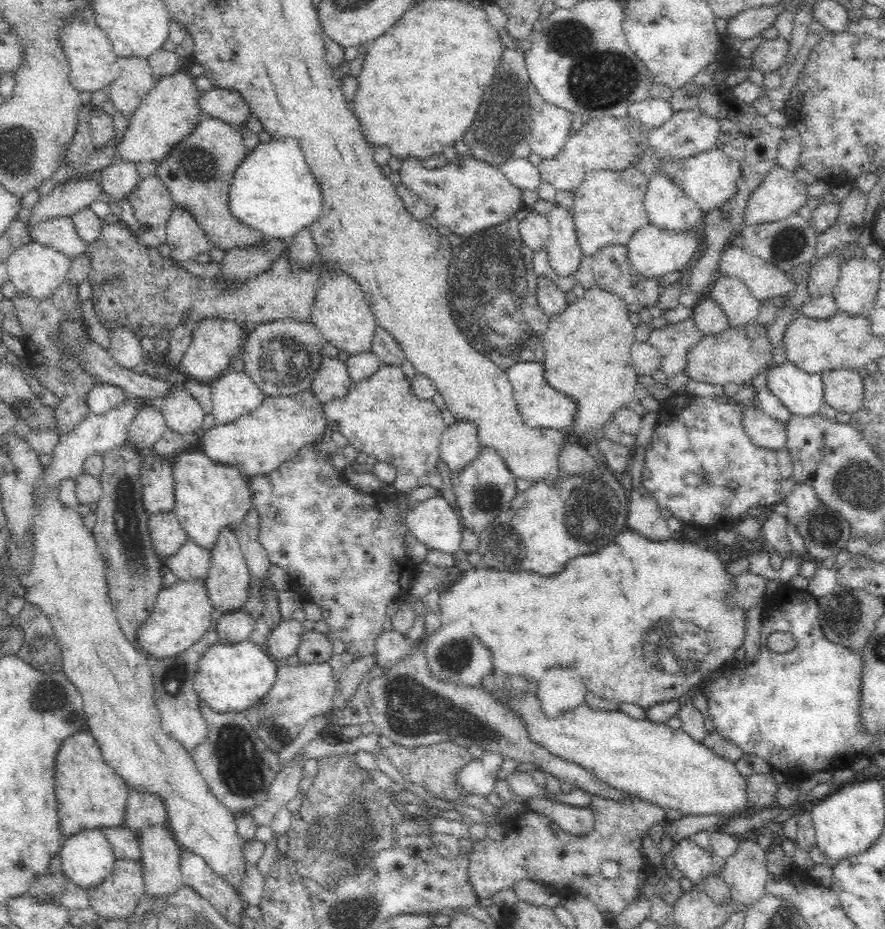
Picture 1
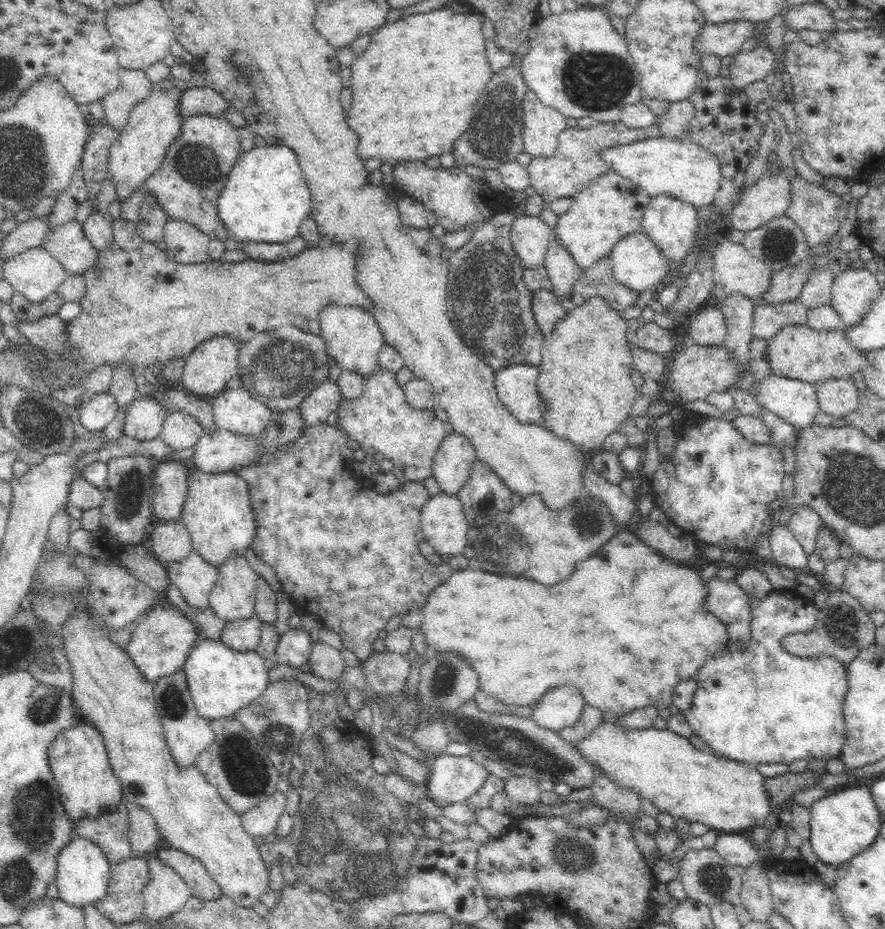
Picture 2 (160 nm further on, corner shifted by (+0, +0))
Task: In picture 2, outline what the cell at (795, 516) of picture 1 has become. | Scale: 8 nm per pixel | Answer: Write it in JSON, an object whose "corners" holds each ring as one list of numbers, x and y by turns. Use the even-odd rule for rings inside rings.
{"corners":[[796,506,797,510,791,513,788,529,794,534,796,541,802,546,806,555,816,551,816,540,823,522,816,511,807,506]]}

